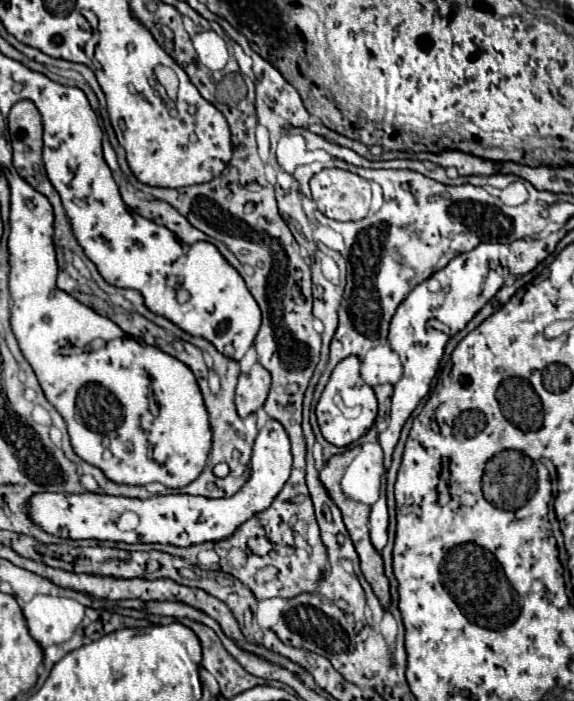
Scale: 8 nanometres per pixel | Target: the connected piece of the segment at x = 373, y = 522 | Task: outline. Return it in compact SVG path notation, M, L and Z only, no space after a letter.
M375 503L372 505L369 519L372 544L374 544L374 548L382 550L386 546L386 542L388 542L389 515L387 503Z

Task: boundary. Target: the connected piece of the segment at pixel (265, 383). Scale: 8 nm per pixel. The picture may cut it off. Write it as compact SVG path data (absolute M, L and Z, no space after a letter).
M256 364L248 374L240 374L240 382L236 386L236 408L240 418L260 410L266 402L270 390L270 372Z

